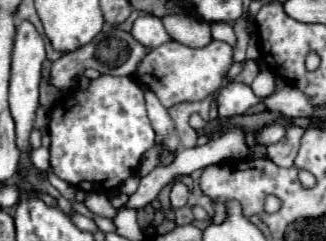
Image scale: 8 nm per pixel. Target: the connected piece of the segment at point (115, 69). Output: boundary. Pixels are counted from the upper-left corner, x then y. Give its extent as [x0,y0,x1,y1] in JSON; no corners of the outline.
[52,26,150,88]

